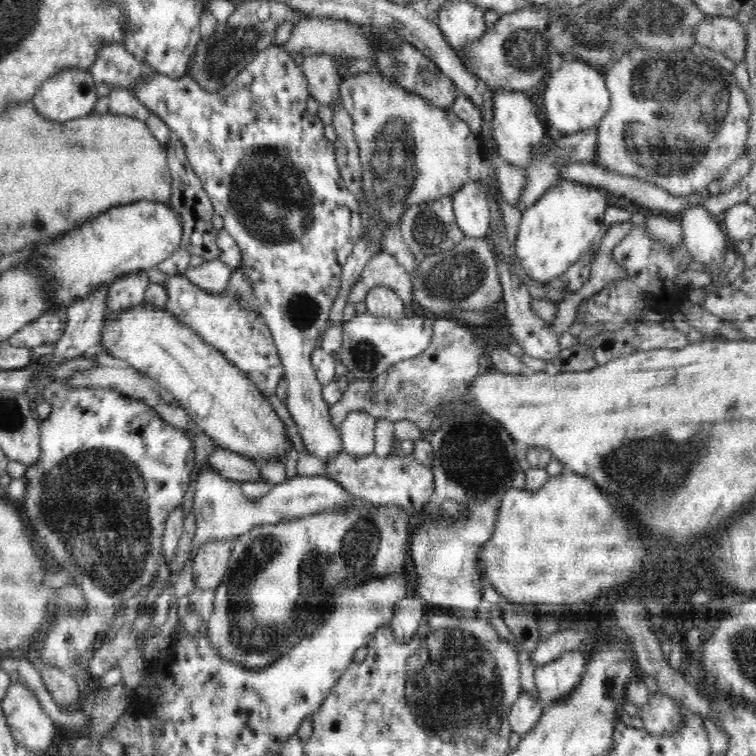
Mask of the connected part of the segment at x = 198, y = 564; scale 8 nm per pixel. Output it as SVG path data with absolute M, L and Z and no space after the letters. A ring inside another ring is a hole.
M209 540L193 559L193 584L195 588L216 590L227 574L231 558L232 540Z

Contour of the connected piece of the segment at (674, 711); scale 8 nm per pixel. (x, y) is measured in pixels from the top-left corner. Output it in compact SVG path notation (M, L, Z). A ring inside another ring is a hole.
M660 690L651 692L644 706L640 706L643 728L652 735L675 733L683 725L682 708Z

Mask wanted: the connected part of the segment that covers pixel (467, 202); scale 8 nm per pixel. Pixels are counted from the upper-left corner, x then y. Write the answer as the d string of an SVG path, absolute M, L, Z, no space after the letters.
M482 180L463 184L463 187L453 194L452 206L456 222L465 237L485 238L490 231L490 203L488 203L488 193L484 191L484 185L480 183Z

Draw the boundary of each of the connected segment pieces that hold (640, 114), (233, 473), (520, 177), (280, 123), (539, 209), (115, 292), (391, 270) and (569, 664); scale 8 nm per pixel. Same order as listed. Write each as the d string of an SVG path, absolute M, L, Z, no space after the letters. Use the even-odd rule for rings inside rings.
M702 46L681 48L678 51L640 50L634 48L623 54L616 61L604 69L605 84L610 92L610 108L598 124L598 146L596 146L596 160L594 162L608 171L616 171L624 176L633 176L640 180L655 184L674 196L688 196L706 189L710 183L720 178L729 166L747 152L746 142L750 128L750 100L748 92L737 84L735 74L726 70L726 60L722 56L714 56L714 52L706 52Z
M215 447L207 462L213 472L228 479L238 482L265 481L255 462L230 450Z
M506 161L500 162L496 168L496 175L498 179L499 193L502 198L512 206L518 206L520 196L524 192L524 186L528 182L526 177L526 169L512 165Z
M278 44L270 45L266 50L260 51L232 79L232 82L228 86L223 86L223 89L220 89L219 92L203 90L187 74L173 80L168 75L154 71L150 75L150 78L142 80L136 86L133 94L137 100L148 107L148 110L156 113L164 123L168 124L168 127L172 131L172 137L182 141L184 152L188 155L188 162L194 173L202 181L204 190L212 201L216 216L223 218L223 230L228 232L240 247L242 258L239 269L250 283L251 291L258 303L259 312L266 326L270 329L274 346L277 348L277 353L281 358L281 363L285 370L285 379L288 384L287 399L285 402L287 409L298 426L306 450L310 454L318 456L318 459L322 460L324 464L328 464L338 454L342 454L345 449L340 430L332 425L328 403L322 397L322 385L318 382L316 371L311 363L311 354L319 346L322 333L330 325L330 310L334 299L338 296L338 290L340 290L343 266L346 264L346 259L351 255L356 241L363 234L363 222L362 211L360 211L361 206L341 177L334 150L335 144L326 139L324 135L324 122L322 122L319 115L316 113L311 114L306 109L306 101L311 96L307 78L302 72L302 67L294 62L293 57L284 47L280 47Z
M562 179L522 212L515 253L531 280L539 284L560 277L584 252L603 237L606 193Z
M138 271L118 277L106 292L107 317L144 303L149 284L148 271Z
M380 252L373 255L362 269L359 279L350 289L347 303L362 302L372 288L381 286L395 290L405 305L413 302L413 284L410 274L396 257L390 253Z
M576 651L562 653L560 658L535 669L535 688L541 706L546 708L558 699L567 699L581 681L587 665L587 654Z

